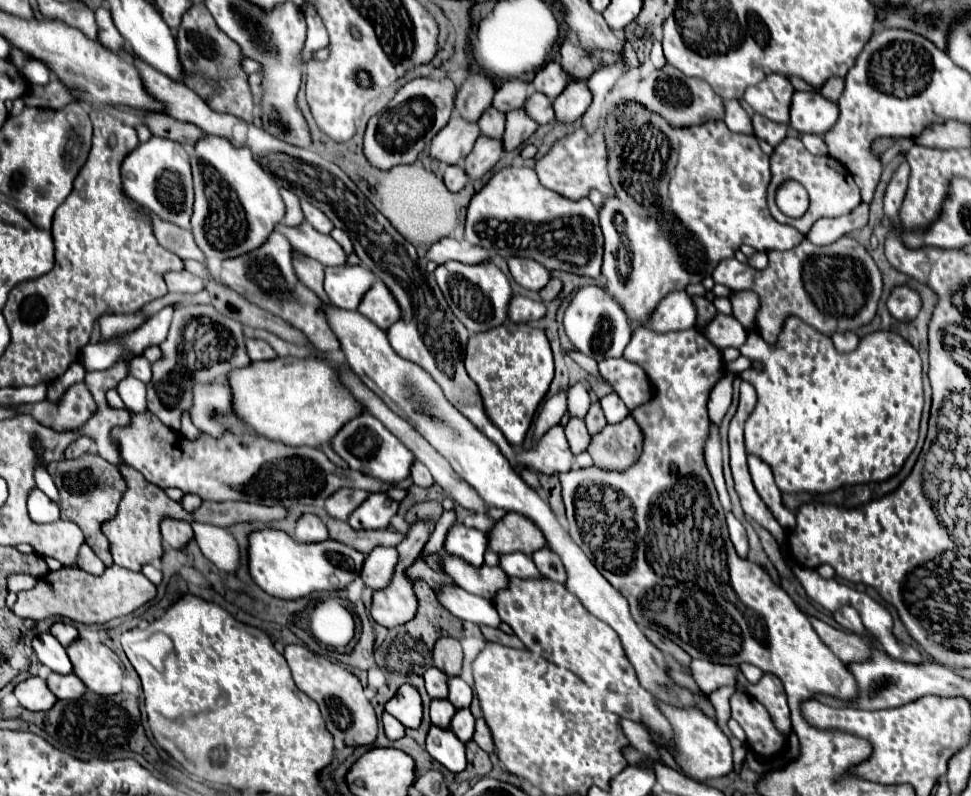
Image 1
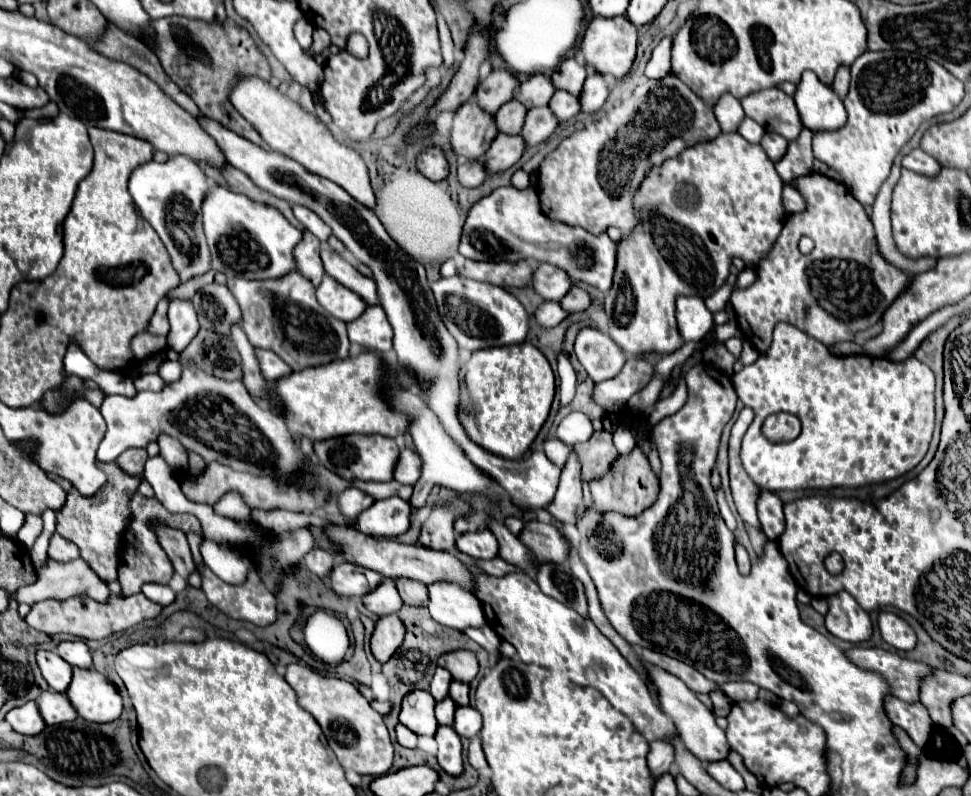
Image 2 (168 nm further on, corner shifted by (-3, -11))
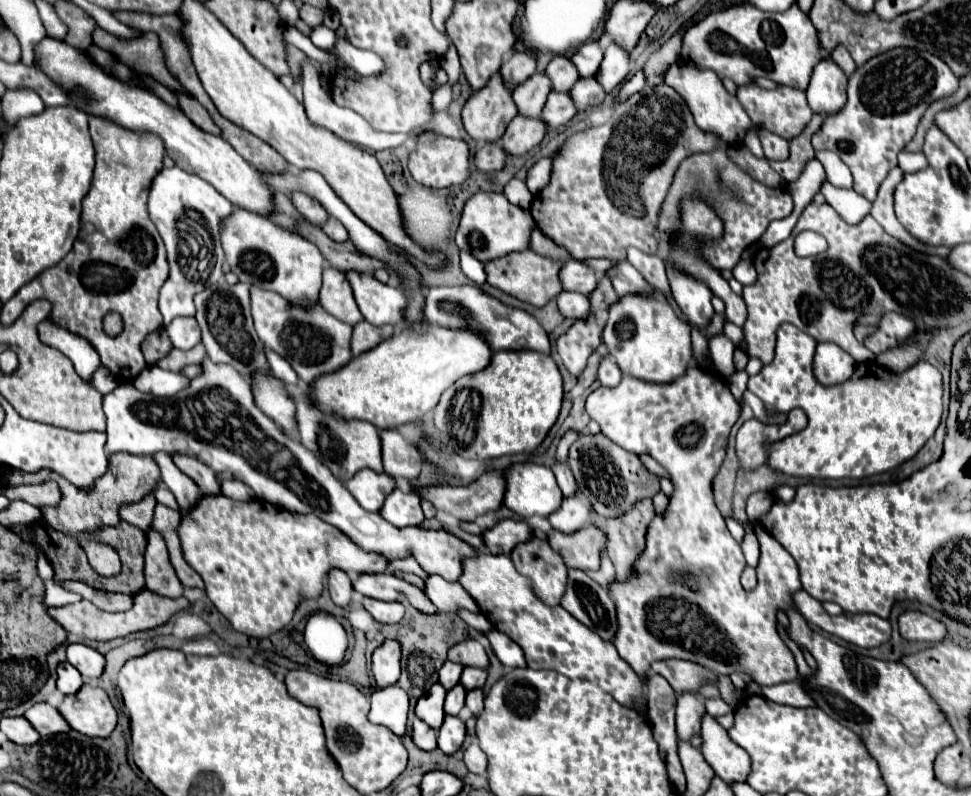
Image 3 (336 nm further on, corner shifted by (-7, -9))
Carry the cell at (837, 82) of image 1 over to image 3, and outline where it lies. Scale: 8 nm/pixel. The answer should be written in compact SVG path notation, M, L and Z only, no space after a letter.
M836 46L836 48L832 50L832 58L834 58L834 62L836 62L846 74L852 74L852 72L856 70L854 60L852 60L852 56L848 54L848 50L844 50L844 46Z

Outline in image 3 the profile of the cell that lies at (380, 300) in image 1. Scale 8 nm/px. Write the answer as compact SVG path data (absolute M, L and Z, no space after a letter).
M360 322L354 326L352 334L352 356L364 354L372 348L376 348L380 342L388 340L394 334L394 326L372 326L368 322Z

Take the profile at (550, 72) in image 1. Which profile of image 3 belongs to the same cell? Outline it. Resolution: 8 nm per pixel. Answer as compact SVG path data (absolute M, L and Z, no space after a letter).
M586 42L584 46L580 46L578 52L572 54L572 62L576 64L578 72L582 78L588 78L588 76L594 76L600 68L600 62L604 58L604 50L600 46L600 42Z

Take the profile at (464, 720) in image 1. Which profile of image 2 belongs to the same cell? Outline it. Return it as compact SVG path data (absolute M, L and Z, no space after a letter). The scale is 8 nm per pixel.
M460 706L456 710L456 720L454 720L454 730L458 732L460 738L472 738L480 732L482 728L482 716L478 710L472 706Z

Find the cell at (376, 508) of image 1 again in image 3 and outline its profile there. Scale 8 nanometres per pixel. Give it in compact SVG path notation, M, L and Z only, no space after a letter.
M394 490L380 514L382 518L386 518L390 524L398 526L398 528L406 528L406 526L420 526L424 522L424 512L420 506L420 496L416 492L402 492L402 490Z

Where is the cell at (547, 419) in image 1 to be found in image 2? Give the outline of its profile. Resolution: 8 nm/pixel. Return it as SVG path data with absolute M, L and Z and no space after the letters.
M560 352L558 356L558 376L560 376L560 406L566 406L572 402L576 388L576 374L572 364L568 362L566 352Z

